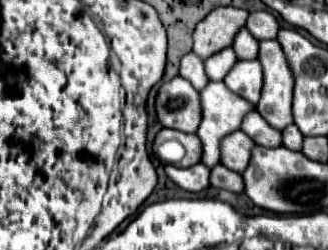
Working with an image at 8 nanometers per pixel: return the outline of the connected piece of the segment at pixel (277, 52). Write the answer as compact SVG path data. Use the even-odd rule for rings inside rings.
M262 40L260 56L264 68L264 88L262 98L256 110L270 126L282 130L294 122L292 118L292 92L294 92L294 74L286 64L286 56L278 40Z

